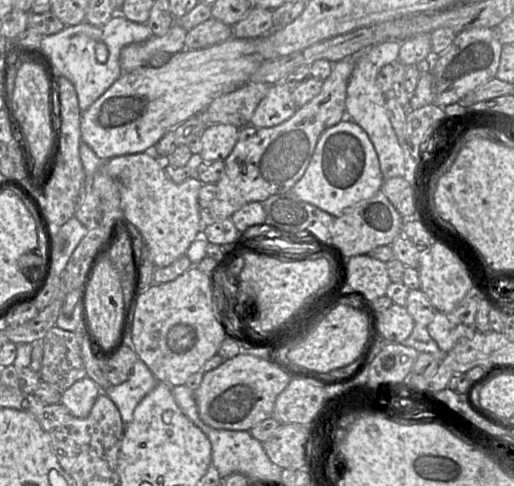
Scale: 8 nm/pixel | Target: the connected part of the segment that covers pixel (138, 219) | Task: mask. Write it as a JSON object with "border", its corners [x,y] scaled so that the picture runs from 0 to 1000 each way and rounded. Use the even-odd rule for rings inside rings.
{"border":[[[296,311],[200,331],[210,358],[230,377],[233,440],[272,477],[302,549],[323,549],[362,525],[370,502],[401,463],[401,438],[385,420],[385,397],[397,377],[372,364],[354,377],[335,374],[319,352],[317,329]]]}

